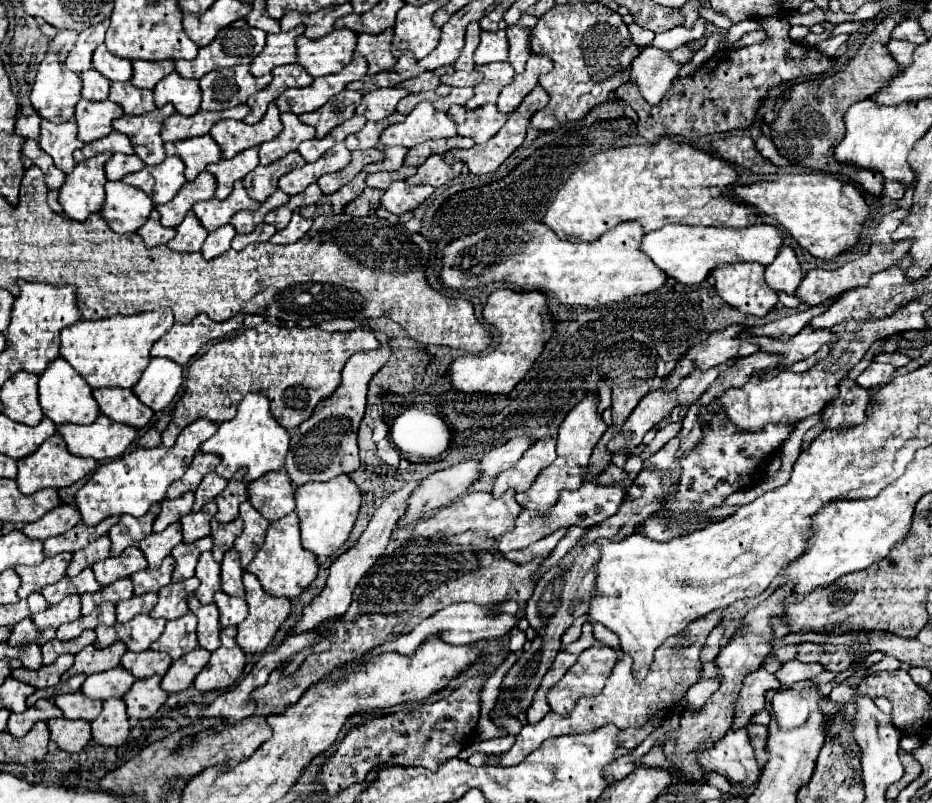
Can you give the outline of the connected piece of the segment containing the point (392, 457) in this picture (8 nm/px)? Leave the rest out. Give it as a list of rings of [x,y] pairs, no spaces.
[[[381,440],[381,442],[377,444],[377,454],[379,454],[379,458],[381,458],[385,464],[389,464],[389,466],[397,466],[399,460],[401,460],[399,450],[397,450],[389,440]]]

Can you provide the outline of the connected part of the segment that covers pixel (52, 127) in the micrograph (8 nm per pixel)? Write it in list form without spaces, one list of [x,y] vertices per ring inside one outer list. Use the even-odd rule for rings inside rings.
[[[41,120],[41,134],[39,134],[39,146],[55,160],[55,166],[69,174],[75,168],[73,152],[83,146],[83,142],[77,138],[77,124],[75,122],[63,122],[53,124],[49,120]]]

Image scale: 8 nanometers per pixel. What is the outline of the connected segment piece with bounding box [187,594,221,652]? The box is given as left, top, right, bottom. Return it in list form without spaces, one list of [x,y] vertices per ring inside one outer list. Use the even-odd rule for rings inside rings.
[[[193,594],[191,598],[187,598],[189,602],[189,610],[197,616],[199,624],[197,624],[197,640],[201,648],[207,648],[209,652],[219,648],[219,634],[221,634],[221,626],[219,626],[219,610],[216,604],[201,604]]]

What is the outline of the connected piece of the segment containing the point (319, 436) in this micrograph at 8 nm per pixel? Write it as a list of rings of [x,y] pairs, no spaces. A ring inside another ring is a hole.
[[[385,342],[371,352],[353,354],[343,368],[341,386],[315,408],[309,420],[305,420],[301,426],[295,428],[291,436],[291,448],[285,458],[285,470],[293,484],[301,486],[303,482],[311,480],[325,482],[339,474],[349,474],[359,468],[357,428],[365,412],[367,384],[373,378],[373,374],[389,360],[389,356],[391,356],[391,342]]]

